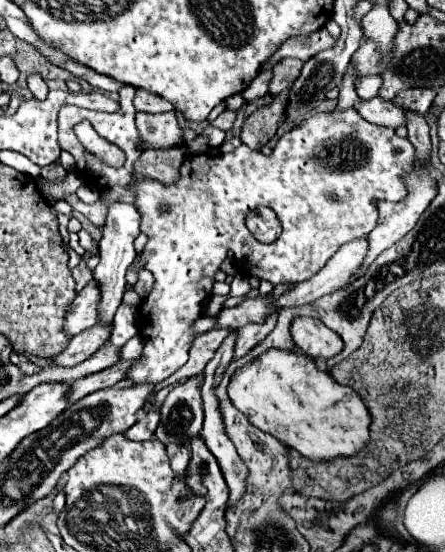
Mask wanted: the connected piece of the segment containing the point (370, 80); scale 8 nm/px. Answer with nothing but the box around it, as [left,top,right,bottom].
[356,75,382,101]

